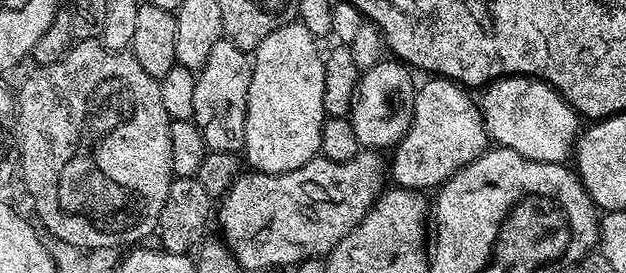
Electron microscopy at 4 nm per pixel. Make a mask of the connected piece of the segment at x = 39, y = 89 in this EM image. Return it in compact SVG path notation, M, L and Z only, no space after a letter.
M98 40L81 41L72 44L71 48L59 61L52 65L36 68L31 78L23 82L17 89L17 132L19 134L19 163L21 166L21 181L27 184L30 204L42 210L47 225L54 229L55 235L65 239L67 247L75 251L93 249L97 247L131 247L136 243L143 243L151 232L156 232L159 216L165 207L170 185L173 180L171 167L171 130L172 117L166 113L164 100L161 99L160 82L137 63L137 59L129 51L106 49Z

